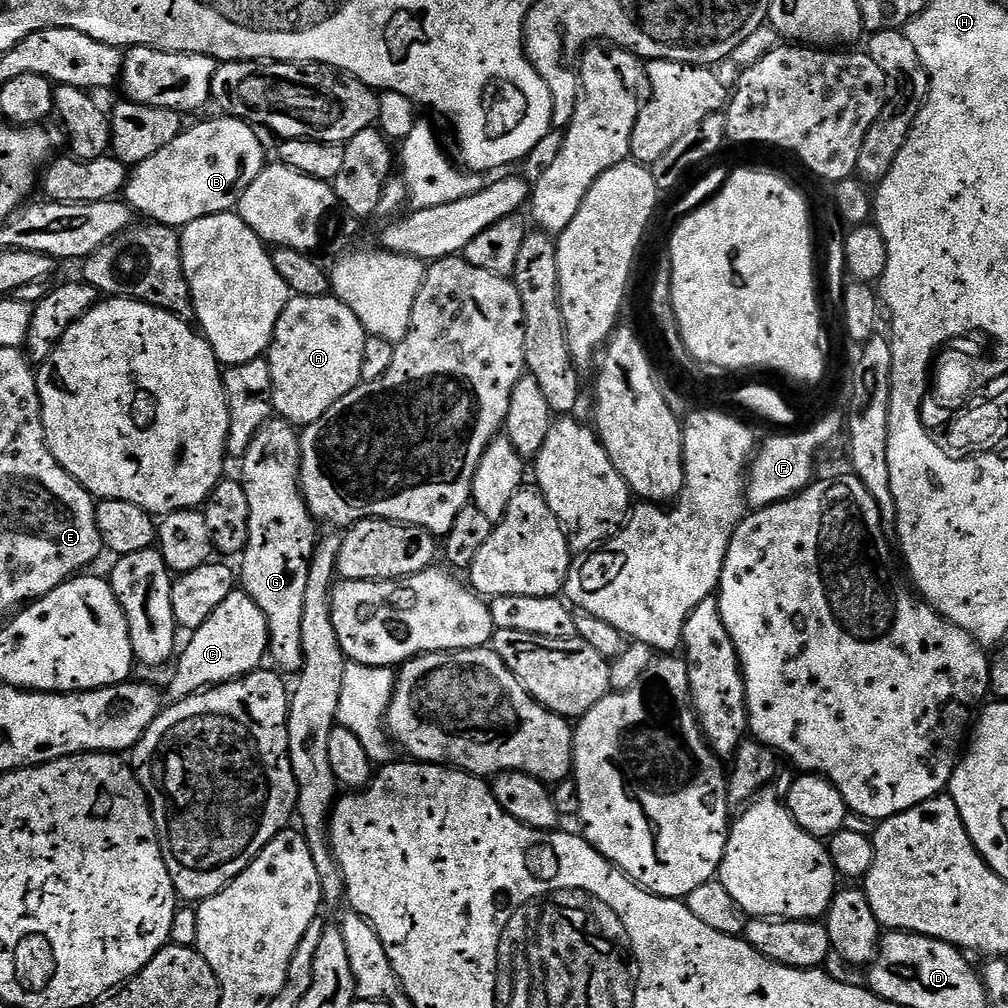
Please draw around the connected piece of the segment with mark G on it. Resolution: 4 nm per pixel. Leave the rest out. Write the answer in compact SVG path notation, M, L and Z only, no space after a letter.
M279 418L267 420L258 430L254 442L250 442L248 452L242 458L244 464L238 473L238 479L246 490L246 499L250 502L250 534L248 544L239 557L238 580L242 591L257 604L265 615L269 626L269 644L267 655L273 660L281 673L299 673L304 665L302 654L302 606L306 595L306 578L310 578L310 562L316 553L318 535L317 521L300 492L300 437L297 429L288 421Z

